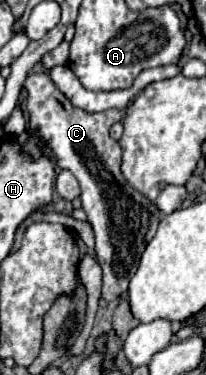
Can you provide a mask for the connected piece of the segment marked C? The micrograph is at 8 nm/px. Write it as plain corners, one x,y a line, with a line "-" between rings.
31,74
25,80
29,92
27,112
29,130
53,154
57,168
67,168
75,174
81,186
81,202
87,220
95,232
95,254
103,268
103,298
107,302
121,298
137,270
139,258
155,236
159,226
159,208
145,196
135,192
121,174
121,146
109,136
109,128
121,120
119,110
89,114
71,106
71,102
51,84
47,74

